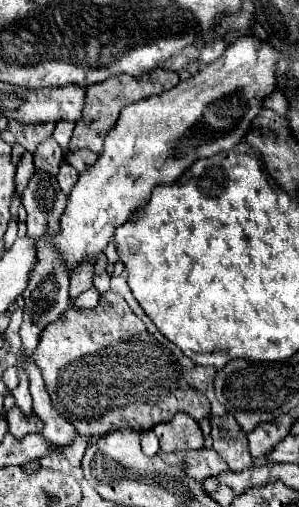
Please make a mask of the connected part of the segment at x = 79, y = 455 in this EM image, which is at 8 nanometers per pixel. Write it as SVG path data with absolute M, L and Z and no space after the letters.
M77 435L75 437L75 441L73 441L73 445L63 453L67 459L69 459L69 463L71 465L79 465L81 463L81 459L83 459L83 455L85 455L85 449L87 449L87 437L83 437L83 435Z

